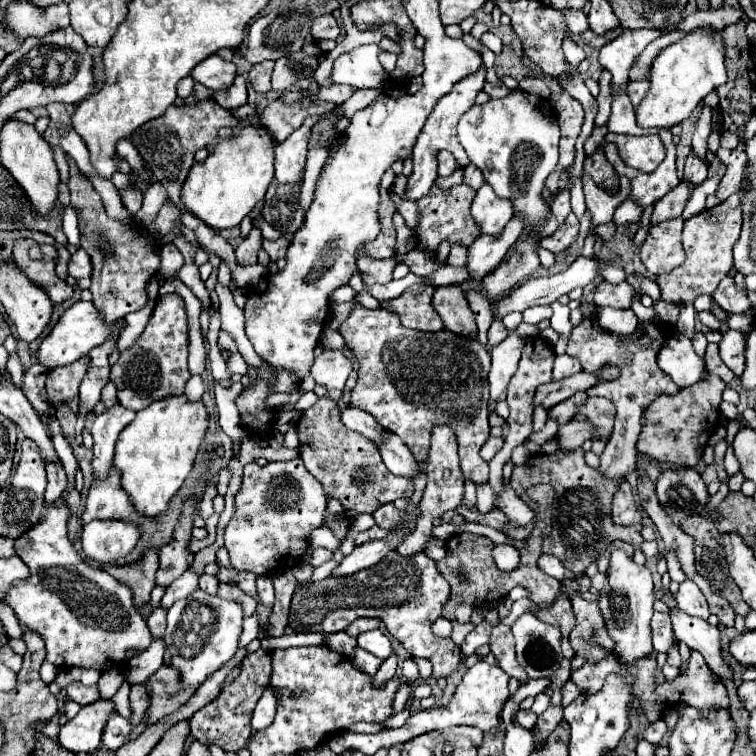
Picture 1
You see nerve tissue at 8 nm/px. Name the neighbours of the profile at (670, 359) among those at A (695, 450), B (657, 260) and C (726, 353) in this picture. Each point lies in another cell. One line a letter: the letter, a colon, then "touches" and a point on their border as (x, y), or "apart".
A: touches (690, 385)
B: apart
C: apart

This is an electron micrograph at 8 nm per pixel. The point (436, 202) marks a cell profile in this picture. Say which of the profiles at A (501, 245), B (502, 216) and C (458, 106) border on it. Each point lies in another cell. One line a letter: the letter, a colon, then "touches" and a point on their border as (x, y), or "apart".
A: touches (474, 240)
B: touches (472, 214)
C: touches (426, 194)

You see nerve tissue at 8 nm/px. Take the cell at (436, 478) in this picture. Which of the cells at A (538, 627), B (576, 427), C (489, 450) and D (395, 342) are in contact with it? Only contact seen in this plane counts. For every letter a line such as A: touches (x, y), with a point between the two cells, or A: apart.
A: apart
B: apart
C: apart
D: touches (457, 445)

